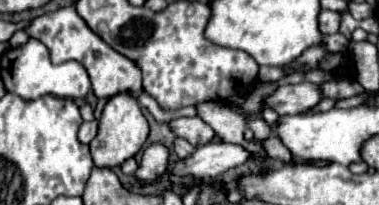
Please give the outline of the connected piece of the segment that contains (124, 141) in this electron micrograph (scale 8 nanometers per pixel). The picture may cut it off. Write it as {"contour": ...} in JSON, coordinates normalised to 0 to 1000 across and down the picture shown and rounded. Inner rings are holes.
{"contour":[[[327,439],[327,449],[301,459],[274,517],[269,566],[259,585],[259,654],[237,693],[237,751],[253,810],[269,810],[269,820],[317,810],[327,780],[348,771],[375,722],[385,673],[391,673],[391,595],[375,556],[375,527],[364,488],[343,449]]]}

